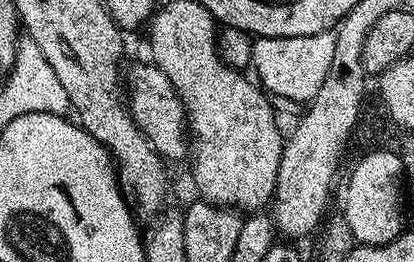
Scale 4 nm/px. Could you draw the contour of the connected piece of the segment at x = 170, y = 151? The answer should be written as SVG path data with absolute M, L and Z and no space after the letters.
M155 64L149 66L137 66L127 74L127 105L129 115L134 124L143 132L143 136L153 146L156 154L170 163L177 162L181 157L188 155L191 150L191 138L187 133L187 119L185 106L181 97L175 92L175 88L167 76Z

